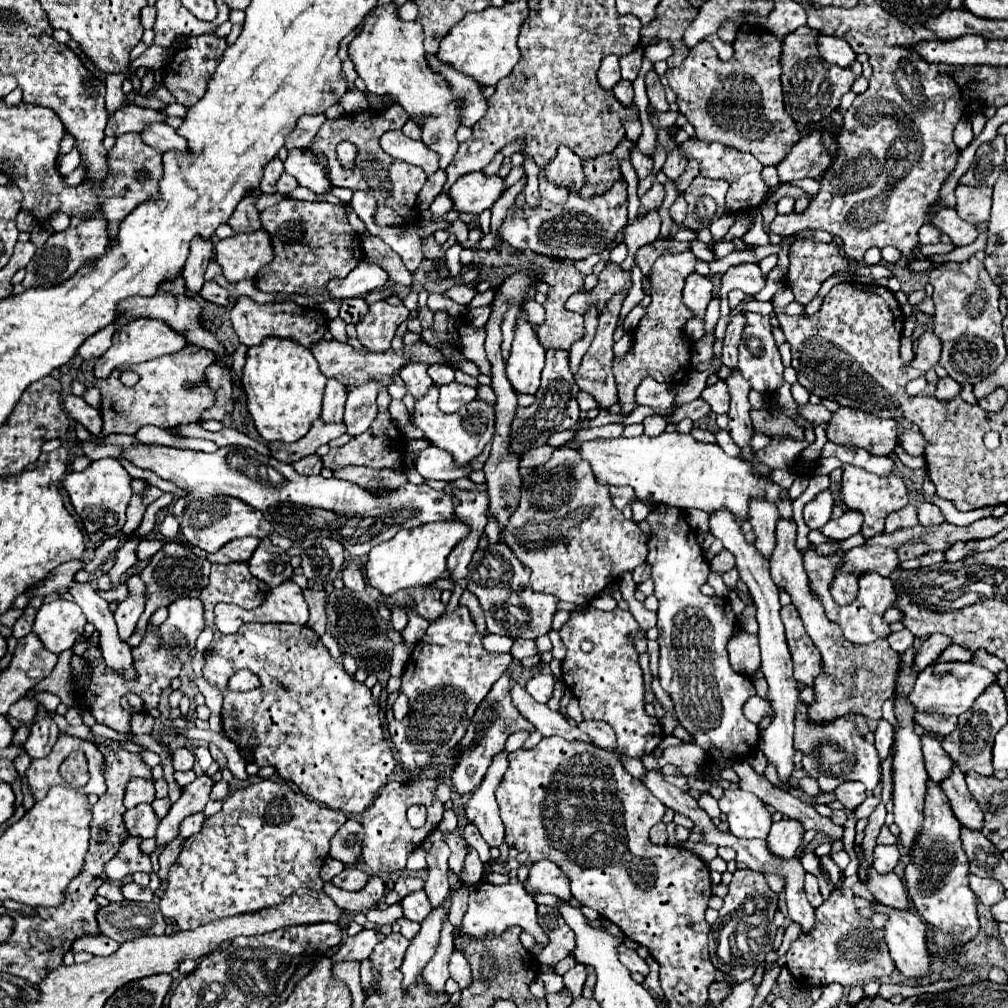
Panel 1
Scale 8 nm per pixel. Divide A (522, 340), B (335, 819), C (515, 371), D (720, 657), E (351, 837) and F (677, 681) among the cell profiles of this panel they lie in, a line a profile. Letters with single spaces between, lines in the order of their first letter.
A C
B
D F
E

